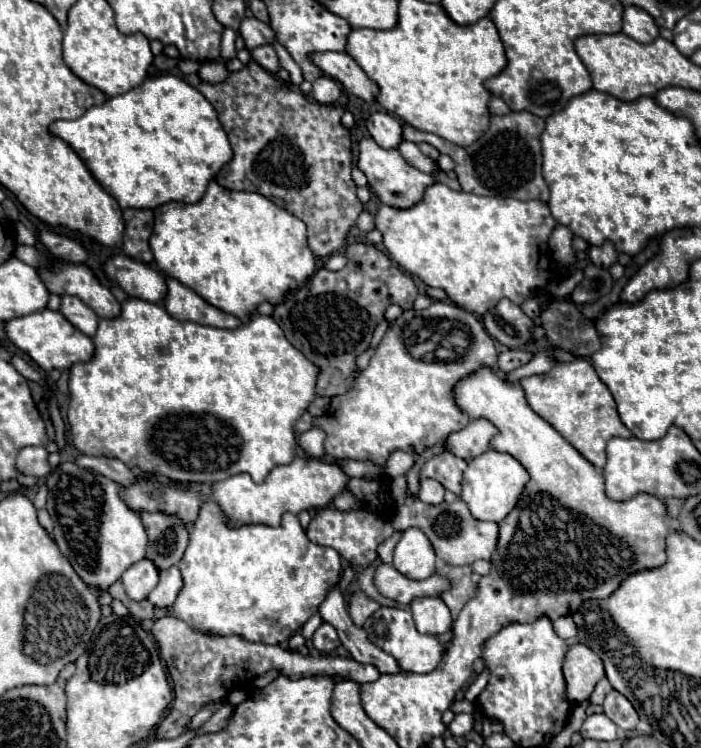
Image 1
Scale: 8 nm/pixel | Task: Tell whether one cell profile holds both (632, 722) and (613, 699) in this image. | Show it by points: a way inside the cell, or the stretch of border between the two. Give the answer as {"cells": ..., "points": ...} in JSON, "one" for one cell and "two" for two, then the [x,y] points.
{"cells":"one","points":[[628,724],[615,711]]}

